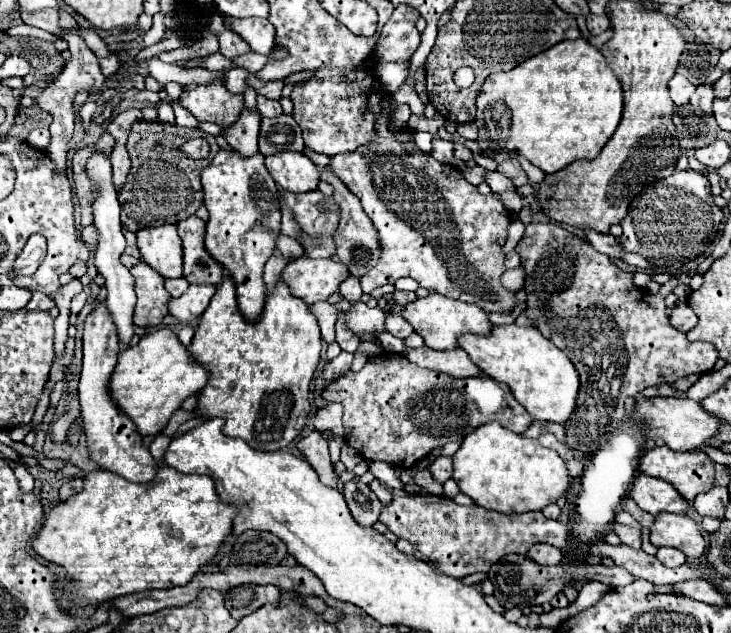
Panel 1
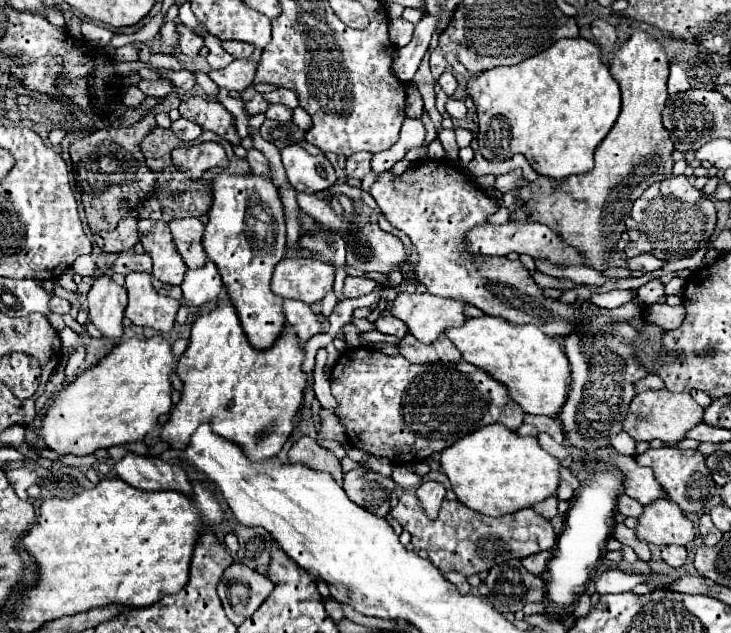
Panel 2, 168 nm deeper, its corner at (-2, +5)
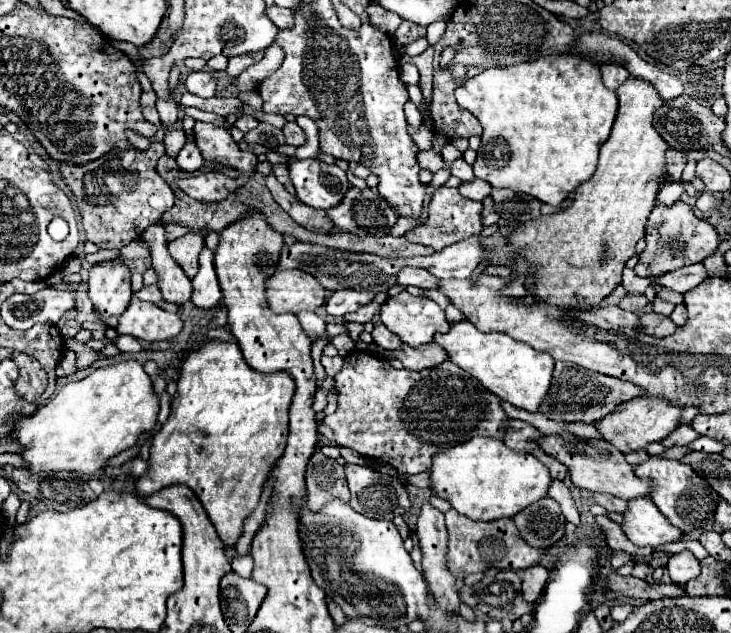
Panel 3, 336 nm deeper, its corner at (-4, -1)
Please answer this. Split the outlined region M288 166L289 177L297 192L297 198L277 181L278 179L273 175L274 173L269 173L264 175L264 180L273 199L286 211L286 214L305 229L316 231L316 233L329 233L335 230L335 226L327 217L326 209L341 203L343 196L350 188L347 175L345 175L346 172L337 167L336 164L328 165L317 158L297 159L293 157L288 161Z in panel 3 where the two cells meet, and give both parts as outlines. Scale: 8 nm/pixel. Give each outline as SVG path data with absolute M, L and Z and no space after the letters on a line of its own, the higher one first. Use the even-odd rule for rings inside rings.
M290 158L289 177L297 198L304 205L326 210L341 203L350 188L345 171L317 158Z
M273 174L264 175L266 187L271 192L271 196L276 203L286 211L286 214L299 223L299 225L305 227L305 229L309 229L309 231L329 233L335 230L335 226L327 217L326 210L314 209L309 207L309 205L301 203L299 198L291 195Z

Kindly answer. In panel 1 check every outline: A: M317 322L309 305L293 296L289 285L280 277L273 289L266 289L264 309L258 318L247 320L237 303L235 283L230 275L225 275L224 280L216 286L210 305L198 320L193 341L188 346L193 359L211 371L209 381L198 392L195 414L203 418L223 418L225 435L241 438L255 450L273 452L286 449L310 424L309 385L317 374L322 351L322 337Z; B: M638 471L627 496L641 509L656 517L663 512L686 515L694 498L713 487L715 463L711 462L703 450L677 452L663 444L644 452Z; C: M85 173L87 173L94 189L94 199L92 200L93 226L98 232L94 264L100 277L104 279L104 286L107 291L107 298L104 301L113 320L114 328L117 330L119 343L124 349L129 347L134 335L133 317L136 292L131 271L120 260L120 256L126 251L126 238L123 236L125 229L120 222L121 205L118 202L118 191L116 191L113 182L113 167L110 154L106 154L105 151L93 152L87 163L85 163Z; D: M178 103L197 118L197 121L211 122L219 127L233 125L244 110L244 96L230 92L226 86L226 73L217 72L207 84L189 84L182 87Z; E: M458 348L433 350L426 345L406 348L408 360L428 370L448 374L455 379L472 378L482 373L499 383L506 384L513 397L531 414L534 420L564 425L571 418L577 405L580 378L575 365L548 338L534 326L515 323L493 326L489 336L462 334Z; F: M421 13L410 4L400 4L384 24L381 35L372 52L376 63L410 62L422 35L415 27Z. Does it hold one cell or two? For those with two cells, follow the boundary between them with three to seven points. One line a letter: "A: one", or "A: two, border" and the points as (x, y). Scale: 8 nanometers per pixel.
A: one
B: two, border (639, 472), (668, 481), (691, 503)
C: one
D: one
E: two, border (459, 347), (470, 359), (482, 372)
F: one

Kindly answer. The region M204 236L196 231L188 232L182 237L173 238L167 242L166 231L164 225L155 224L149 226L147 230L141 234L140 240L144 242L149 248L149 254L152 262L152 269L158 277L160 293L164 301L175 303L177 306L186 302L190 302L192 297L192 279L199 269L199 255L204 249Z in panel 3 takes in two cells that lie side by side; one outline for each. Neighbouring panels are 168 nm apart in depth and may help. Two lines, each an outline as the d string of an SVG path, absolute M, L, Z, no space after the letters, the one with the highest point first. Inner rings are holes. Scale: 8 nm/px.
M164 225L149 226L141 234L140 240L149 248L152 269L158 277L160 293L164 301L177 306L190 302L192 297L192 280L185 275L183 269L171 258Z
M192 231L168 242L171 258L179 264L185 275L191 280L198 273L199 255L206 247L203 238L201 234Z

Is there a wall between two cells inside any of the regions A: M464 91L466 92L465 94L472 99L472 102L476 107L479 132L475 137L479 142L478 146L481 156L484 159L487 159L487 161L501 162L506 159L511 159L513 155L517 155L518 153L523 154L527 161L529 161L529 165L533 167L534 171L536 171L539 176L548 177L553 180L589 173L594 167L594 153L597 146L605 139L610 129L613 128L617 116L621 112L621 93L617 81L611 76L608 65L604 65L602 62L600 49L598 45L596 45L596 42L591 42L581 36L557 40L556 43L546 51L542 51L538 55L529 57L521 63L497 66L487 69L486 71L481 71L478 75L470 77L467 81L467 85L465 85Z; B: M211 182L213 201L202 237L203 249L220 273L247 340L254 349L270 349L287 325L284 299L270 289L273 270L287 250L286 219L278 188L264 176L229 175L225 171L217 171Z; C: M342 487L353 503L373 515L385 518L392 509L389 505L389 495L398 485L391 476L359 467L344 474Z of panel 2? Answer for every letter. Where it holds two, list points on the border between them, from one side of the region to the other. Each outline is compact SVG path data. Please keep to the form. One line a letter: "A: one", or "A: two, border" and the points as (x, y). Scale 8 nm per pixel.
A: one
B: one
C: one

